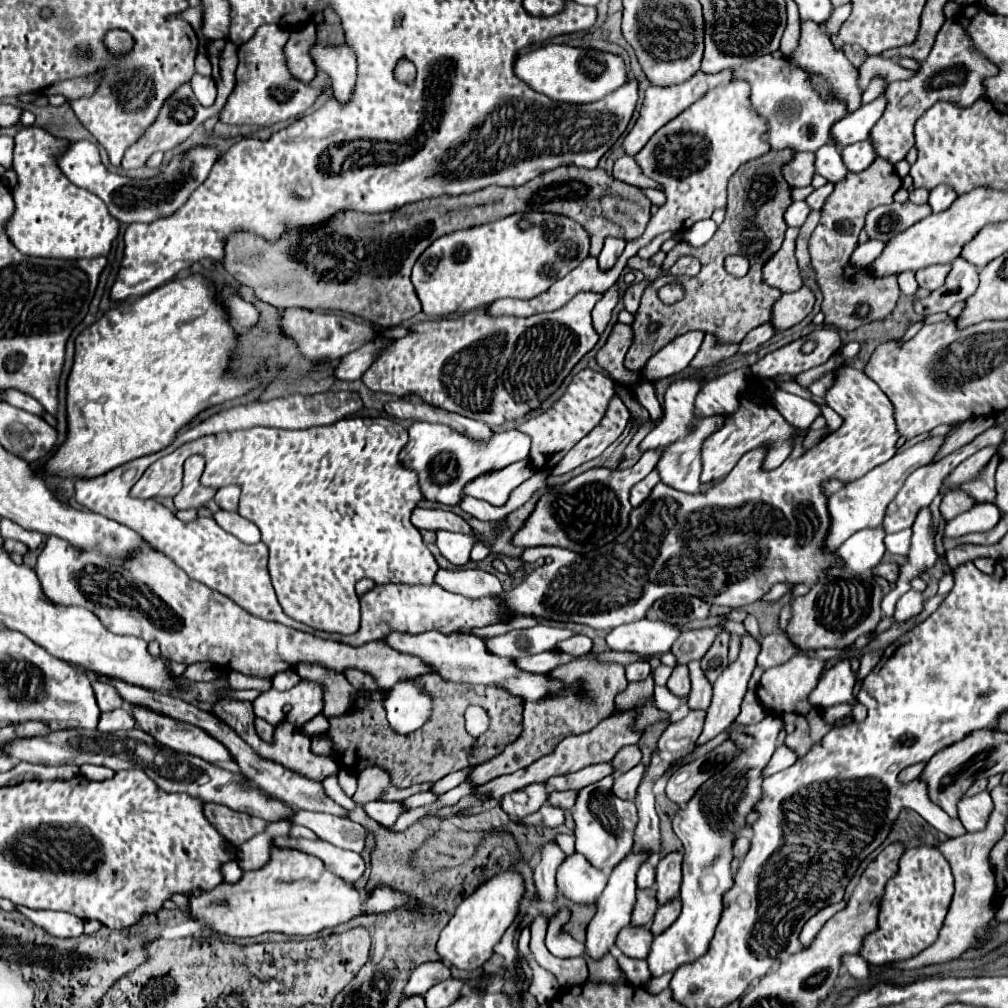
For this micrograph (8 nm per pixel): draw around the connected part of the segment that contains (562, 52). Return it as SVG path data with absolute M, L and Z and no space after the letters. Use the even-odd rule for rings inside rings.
M548 44L518 56L514 72L536 92L552 100L570 104L588 104L602 100L604 96L608 96L626 82L626 66L620 56L598 50L572 48L566 44Z

